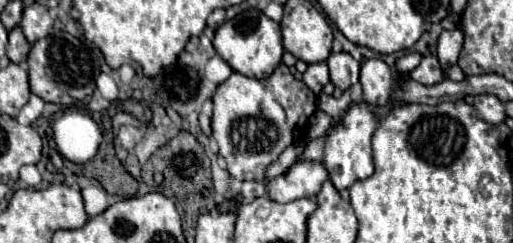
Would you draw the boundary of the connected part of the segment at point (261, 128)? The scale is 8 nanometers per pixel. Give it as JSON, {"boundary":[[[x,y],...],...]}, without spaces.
{"boundary":[[[283,63],[265,79],[231,73],[231,77],[223,81],[213,95],[211,117],[213,139],[219,145],[219,155],[227,163],[227,171],[241,181],[263,181],[265,169],[285,151],[285,147],[295,143],[295,135],[301,135],[307,125],[307,117],[317,109],[315,103],[317,97],[311,89],[303,81],[297,81]]]}

